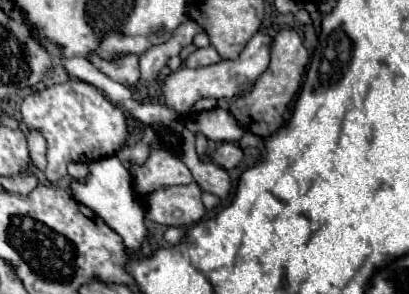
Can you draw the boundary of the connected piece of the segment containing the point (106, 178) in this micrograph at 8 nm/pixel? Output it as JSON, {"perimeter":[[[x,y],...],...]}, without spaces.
{"perimeter":[[[105,157],[99,161],[91,161],[89,163],[89,175],[85,181],[77,181],[73,179],[69,183],[71,187],[71,195],[87,205],[95,215],[99,215],[115,233],[119,233],[123,237],[123,243],[127,247],[129,253],[137,251],[139,245],[143,243],[143,239],[147,237],[145,231],[145,215],[141,205],[137,203],[137,197],[134,191],[131,191],[131,175],[129,169],[119,161],[119,157]]]}

